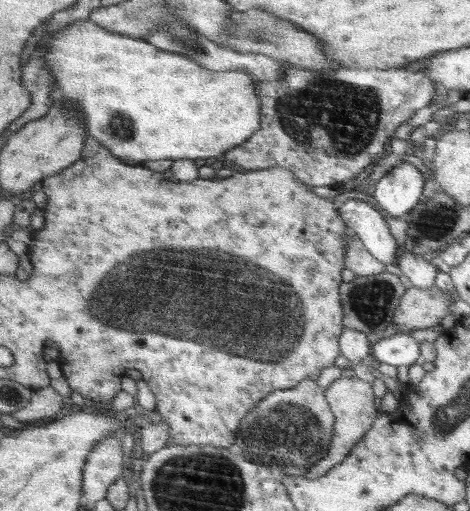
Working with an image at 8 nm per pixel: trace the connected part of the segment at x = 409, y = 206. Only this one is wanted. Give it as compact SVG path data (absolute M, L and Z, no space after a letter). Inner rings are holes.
M408 160L396 164L369 191L378 207L392 217L408 215L420 202L424 177Z

